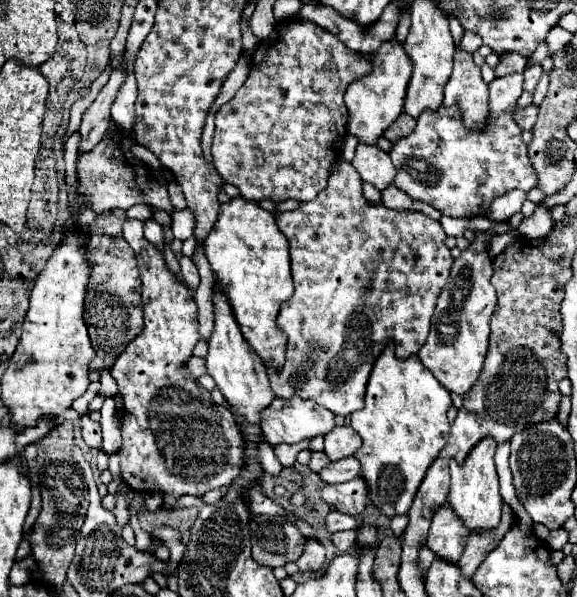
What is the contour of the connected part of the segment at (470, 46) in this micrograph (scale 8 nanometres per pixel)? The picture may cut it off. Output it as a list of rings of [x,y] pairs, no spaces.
[[[464,32],[464,38],[462,38],[460,46],[464,50],[468,50],[468,52],[474,52],[474,50],[478,50],[482,46],[482,38],[478,34],[474,34],[474,32]]]

